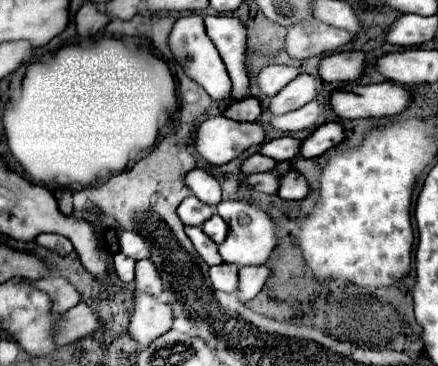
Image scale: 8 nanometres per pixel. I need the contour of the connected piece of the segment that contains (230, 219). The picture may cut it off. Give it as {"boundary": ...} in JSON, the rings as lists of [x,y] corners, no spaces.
{"boundary":[[[220,202],[216,206],[218,214],[222,220],[228,224],[228,234],[226,240],[218,246],[218,252],[226,264],[236,264],[236,266],[260,266],[266,262],[270,252],[276,246],[276,226],[272,218],[258,210],[256,206],[250,206],[246,202]]]}

